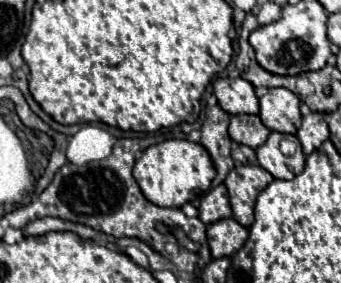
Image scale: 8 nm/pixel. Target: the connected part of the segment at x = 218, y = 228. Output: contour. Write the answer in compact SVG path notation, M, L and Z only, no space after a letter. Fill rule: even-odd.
M232 217L208 225L208 245L214 259L234 255L244 245L246 239L248 239L248 229L242 227Z

